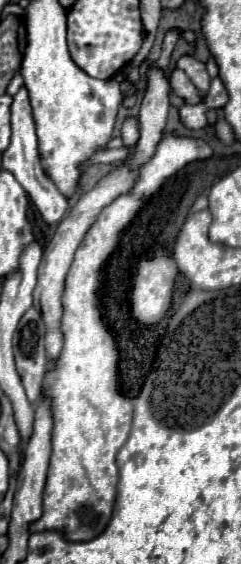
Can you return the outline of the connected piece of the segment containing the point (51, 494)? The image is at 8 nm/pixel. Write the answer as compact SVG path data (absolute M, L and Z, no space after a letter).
M165 137L157 145L155 157L141 167L141 177L135 187L105 207L99 219L85 235L75 253L71 271L65 281L63 293L63 319L61 331L65 345L53 371L47 371L43 395L53 399L53 453L43 493L43 515L29 525L29 533L45 529L65 529L71 541L89 541L97 537L109 523L115 503L119 469L115 463L119 447L127 441L131 429L133 407L127 397L117 389L117 347L115 339L101 321L97 307L97 289L101 265L113 253L119 241L119 231L131 223L141 203L159 191L163 181L185 165L213 157L213 149L203 139Z

